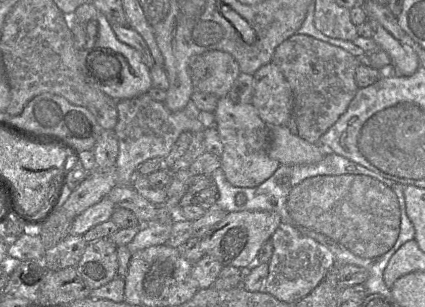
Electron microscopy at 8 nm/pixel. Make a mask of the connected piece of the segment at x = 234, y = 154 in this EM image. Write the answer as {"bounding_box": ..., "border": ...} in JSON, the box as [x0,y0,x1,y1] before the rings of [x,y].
{"bounding_box":[214,96,280,188],"border":[[[224,96],[218,99],[214,114],[216,129],[223,144],[221,169],[227,181],[236,187],[252,188],[270,178],[280,163],[269,155],[271,127],[261,119],[255,106],[252,103],[238,104],[229,96]]]}

